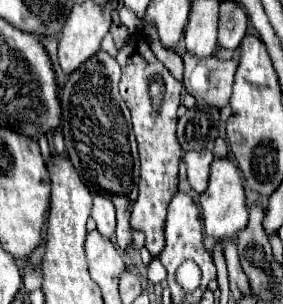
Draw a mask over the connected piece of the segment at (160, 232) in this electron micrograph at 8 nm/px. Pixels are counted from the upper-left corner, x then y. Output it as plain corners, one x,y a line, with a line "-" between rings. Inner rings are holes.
136,34
132,36
126,46
116,56
120,68
122,68
122,80
120,80
120,94
126,100
126,106
132,112
132,124
134,134
138,140
140,150
140,194
132,208
130,224
134,230
144,232
146,236
146,250
152,254
152,258
160,256
160,248
164,248
164,220
168,212
168,204
172,196
178,192
178,162
182,156
182,148
176,138
176,120
178,120
178,106
180,106
180,94
182,94
182,82
176,80
164,64
150,52
150,46
144,42
144,36
-
154,76
162,76
164,80
164,94
160,106
152,104
148,86

